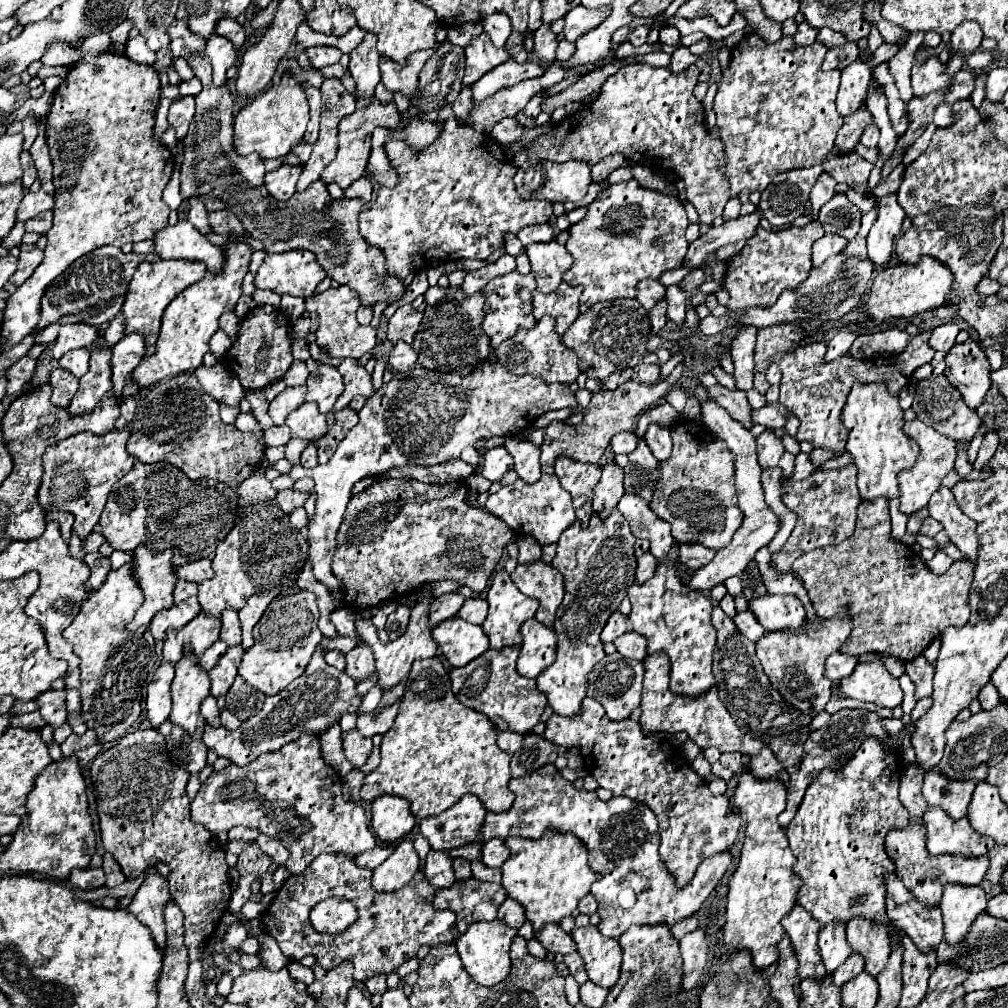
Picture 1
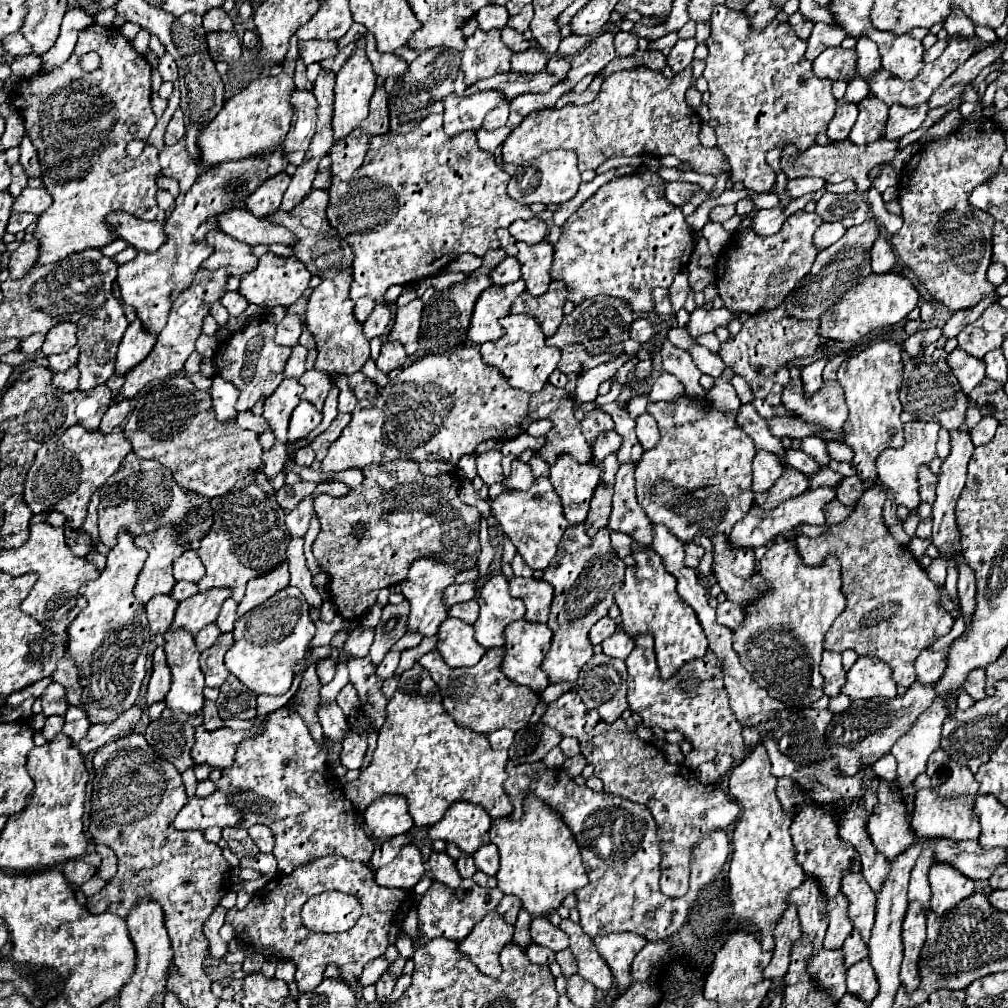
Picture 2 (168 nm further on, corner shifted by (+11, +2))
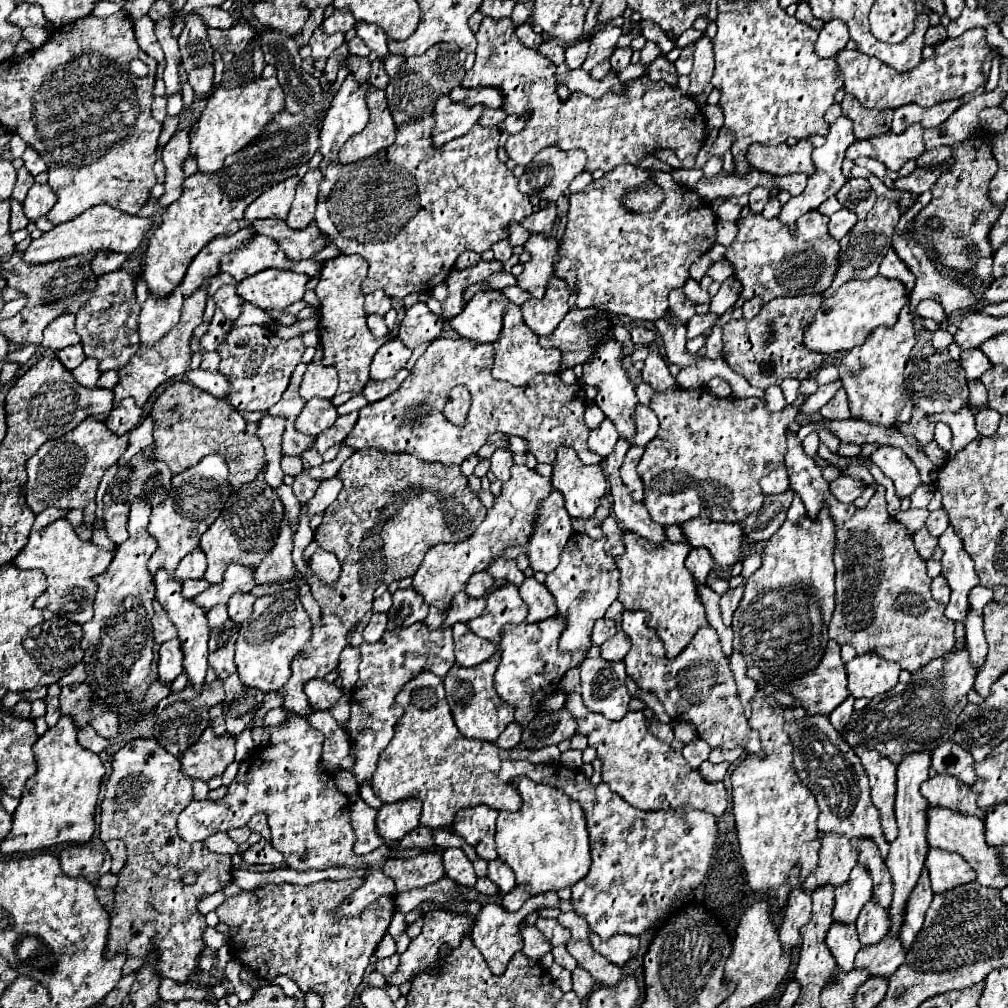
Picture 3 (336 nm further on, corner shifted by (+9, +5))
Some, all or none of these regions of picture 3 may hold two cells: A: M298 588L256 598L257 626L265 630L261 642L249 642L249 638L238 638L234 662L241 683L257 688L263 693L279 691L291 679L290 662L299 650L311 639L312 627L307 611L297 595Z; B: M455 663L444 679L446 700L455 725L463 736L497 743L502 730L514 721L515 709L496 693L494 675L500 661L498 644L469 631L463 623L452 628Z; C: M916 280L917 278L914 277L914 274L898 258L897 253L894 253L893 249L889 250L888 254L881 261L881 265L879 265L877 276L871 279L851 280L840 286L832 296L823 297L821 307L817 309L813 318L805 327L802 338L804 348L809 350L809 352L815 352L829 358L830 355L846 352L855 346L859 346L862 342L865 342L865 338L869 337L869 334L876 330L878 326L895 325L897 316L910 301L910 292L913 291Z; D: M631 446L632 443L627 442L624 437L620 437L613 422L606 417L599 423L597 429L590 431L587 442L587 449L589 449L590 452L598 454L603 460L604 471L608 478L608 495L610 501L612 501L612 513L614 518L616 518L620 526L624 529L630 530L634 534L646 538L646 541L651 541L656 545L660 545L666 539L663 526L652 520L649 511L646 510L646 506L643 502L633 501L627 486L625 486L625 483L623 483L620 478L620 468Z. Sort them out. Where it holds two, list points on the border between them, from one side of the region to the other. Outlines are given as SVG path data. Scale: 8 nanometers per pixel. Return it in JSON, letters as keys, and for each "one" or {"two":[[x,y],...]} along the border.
{"A":"one","B":{"two":[[497,651],[476,665],[464,667],[456,664]]},"C":{"two":[[878,275],[897,279],[905,287],[909,295]]},"D":{"two":[[620,437],[616,440],[612,451],[602,459]]}}

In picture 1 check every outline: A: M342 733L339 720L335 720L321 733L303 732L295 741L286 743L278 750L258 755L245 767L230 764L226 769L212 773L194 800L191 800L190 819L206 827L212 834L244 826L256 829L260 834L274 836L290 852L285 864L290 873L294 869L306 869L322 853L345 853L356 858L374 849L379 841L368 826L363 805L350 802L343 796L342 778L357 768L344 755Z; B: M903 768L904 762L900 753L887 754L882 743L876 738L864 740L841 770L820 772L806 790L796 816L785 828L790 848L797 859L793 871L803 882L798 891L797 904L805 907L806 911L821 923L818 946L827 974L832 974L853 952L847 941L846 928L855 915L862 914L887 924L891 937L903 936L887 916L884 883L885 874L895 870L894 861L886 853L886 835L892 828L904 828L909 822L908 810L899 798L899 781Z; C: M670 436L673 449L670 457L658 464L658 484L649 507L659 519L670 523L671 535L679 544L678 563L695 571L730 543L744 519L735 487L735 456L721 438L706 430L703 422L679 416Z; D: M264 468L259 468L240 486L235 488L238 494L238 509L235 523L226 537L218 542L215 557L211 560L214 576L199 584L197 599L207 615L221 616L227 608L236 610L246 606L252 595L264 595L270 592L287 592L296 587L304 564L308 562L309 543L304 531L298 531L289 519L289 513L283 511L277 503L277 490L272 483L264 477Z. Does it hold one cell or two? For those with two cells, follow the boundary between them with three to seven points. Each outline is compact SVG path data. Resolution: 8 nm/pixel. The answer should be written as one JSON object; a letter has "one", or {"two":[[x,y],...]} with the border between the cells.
{"A":{"two":[[319,734],[318,741],[321,756],[341,778]]},"B":{"two":[[846,924],[840,920],[829,920],[821,926]]},"C":{"two":[[679,544],[697,542],[716,551]]},"D":"one"}

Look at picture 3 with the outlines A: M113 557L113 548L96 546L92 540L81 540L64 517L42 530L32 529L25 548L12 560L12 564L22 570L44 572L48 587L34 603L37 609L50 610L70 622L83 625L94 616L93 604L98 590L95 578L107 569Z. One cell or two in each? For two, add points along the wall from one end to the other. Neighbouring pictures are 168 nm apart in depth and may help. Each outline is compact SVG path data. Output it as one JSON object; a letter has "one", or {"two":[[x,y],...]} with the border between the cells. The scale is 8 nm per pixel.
{"A":"one"}

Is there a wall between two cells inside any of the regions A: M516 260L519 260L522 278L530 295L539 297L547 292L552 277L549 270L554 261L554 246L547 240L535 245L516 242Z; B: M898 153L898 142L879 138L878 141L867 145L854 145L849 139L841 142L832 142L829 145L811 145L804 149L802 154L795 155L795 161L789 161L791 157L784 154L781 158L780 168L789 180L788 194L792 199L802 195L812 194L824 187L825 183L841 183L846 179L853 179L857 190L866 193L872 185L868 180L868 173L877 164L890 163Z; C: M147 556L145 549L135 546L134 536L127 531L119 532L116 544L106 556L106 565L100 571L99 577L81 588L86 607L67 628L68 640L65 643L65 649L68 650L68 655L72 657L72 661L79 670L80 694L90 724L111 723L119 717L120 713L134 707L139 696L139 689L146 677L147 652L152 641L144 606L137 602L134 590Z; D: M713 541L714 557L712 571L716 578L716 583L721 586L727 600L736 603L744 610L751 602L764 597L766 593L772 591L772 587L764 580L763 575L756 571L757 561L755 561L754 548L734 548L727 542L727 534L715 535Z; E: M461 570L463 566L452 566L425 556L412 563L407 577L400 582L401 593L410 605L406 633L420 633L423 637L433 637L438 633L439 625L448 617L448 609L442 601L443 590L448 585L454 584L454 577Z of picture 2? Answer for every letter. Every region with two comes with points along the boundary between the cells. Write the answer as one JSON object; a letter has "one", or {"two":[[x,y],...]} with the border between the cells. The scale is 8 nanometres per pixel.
{"A":"one","B":{"two":[[790,180],[792,178],[813,176],[826,181]]},"C":"one","D":"one","E":"one"}

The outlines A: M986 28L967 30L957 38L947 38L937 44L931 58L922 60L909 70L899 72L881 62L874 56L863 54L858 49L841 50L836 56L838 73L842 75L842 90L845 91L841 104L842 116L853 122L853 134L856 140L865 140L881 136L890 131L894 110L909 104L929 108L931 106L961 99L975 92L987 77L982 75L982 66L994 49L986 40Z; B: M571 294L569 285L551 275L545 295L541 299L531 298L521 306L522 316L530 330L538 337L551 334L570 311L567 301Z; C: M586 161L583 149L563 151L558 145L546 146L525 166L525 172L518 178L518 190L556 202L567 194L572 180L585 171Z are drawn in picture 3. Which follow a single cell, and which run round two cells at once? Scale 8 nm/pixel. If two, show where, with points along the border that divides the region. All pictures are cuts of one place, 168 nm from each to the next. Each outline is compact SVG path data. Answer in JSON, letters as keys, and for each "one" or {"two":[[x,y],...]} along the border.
{"A":{"two":[[846,93],[850,93],[864,107],[889,108],[893,111]]},"B":"one","C":"one"}

